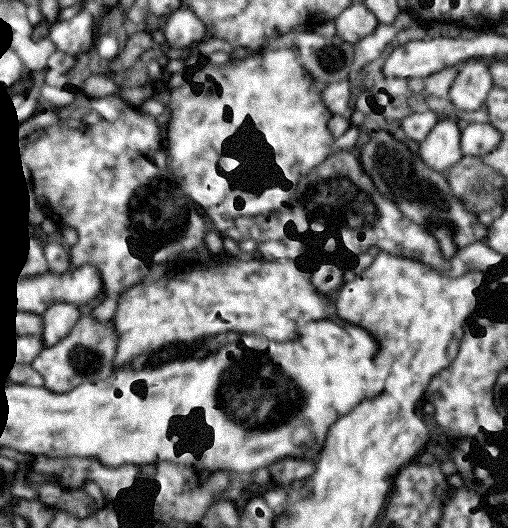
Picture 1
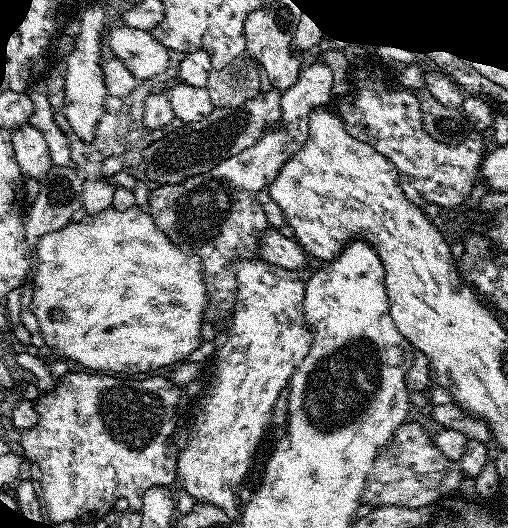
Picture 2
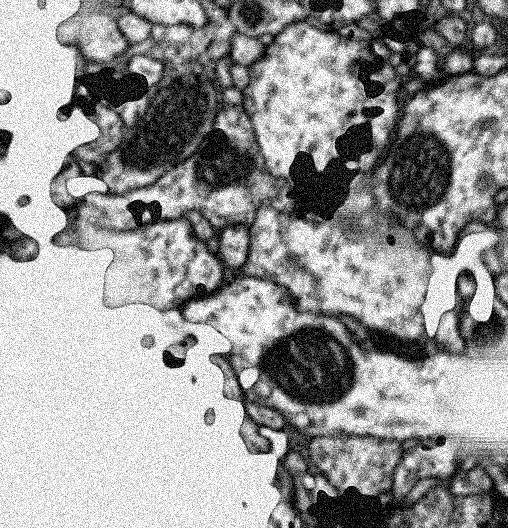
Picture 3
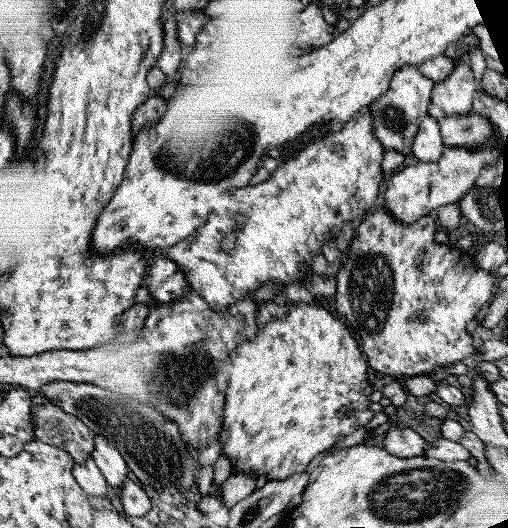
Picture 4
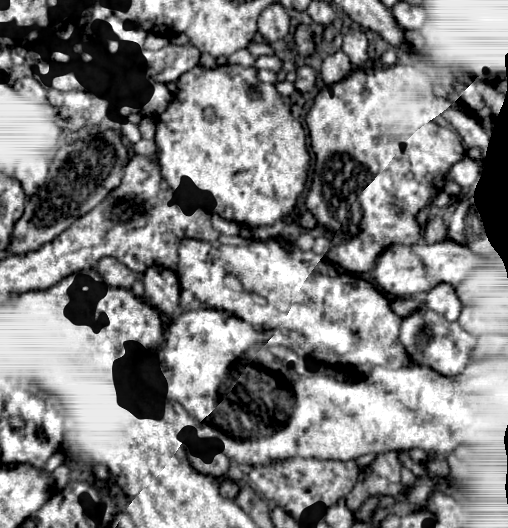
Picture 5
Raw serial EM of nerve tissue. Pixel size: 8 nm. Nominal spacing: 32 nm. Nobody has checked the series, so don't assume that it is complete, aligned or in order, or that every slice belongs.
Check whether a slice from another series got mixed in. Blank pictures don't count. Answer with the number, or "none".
none

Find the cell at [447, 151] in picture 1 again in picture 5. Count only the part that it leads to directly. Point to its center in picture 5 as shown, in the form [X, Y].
[30, 172]

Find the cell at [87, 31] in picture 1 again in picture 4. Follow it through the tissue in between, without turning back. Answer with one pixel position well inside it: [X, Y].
[506, 388]

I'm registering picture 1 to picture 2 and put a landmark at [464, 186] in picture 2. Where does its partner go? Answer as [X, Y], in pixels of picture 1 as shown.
[459, 430]

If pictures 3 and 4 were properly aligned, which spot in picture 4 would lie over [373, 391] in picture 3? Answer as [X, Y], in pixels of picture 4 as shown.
[267, 112]

